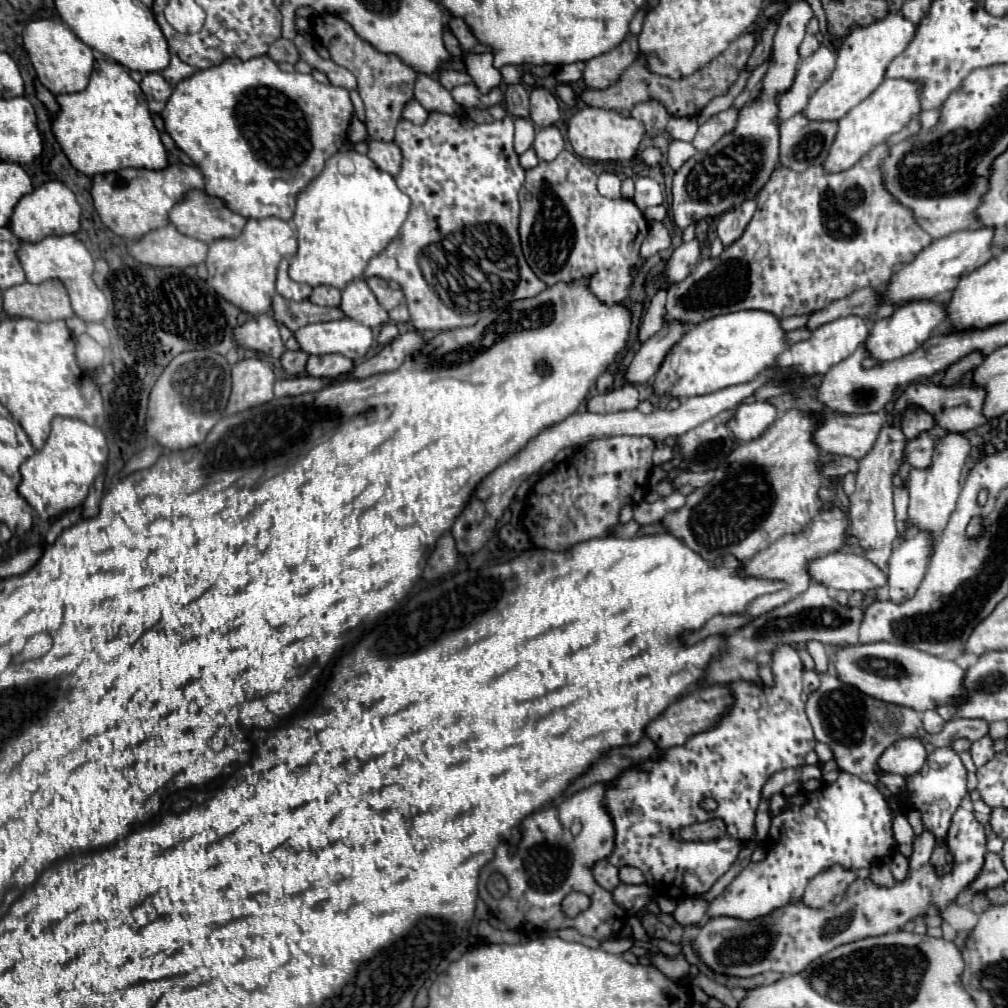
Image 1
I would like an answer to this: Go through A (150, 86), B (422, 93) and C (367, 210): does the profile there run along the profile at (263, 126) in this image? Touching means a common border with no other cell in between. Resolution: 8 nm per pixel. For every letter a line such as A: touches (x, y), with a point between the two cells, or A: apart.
A: touches (167, 101)
B: apart
C: touches (311, 181)

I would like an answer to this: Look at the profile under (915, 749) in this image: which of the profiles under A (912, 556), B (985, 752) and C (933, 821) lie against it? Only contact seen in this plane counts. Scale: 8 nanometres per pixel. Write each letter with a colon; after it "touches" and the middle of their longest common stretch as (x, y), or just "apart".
A: apart
B: apart
C: touches (921, 768)

